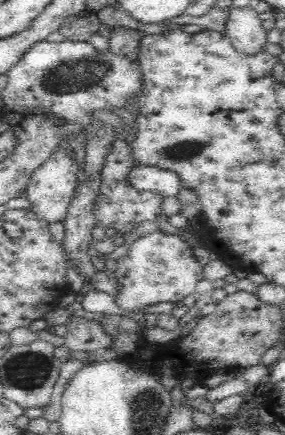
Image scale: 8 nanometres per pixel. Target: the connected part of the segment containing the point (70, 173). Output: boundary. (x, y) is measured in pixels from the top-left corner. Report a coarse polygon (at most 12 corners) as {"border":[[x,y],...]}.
{"border":[[58,150],[24,196],[34,221],[67,219],[78,165]]}

